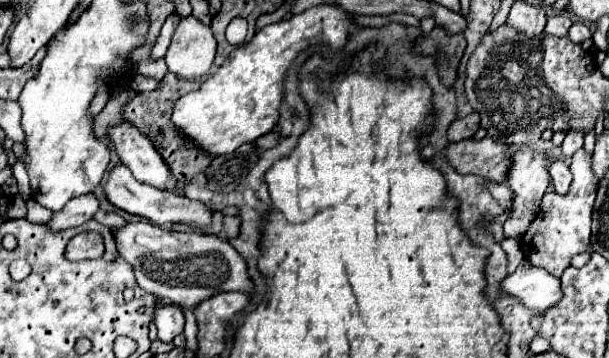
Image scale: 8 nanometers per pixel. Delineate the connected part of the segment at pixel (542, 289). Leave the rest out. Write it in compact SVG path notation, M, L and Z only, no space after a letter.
M526 258L520 262L514 274L504 278L502 290L534 310L546 310L562 300L560 278L552 276L544 268L532 266Z

